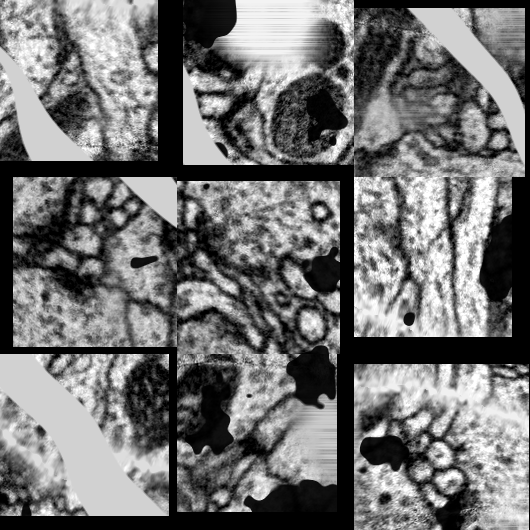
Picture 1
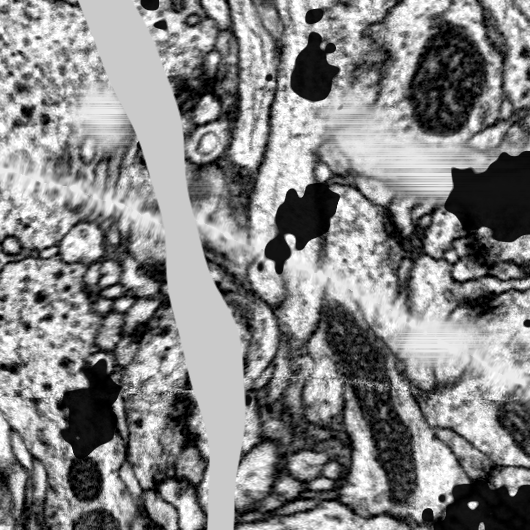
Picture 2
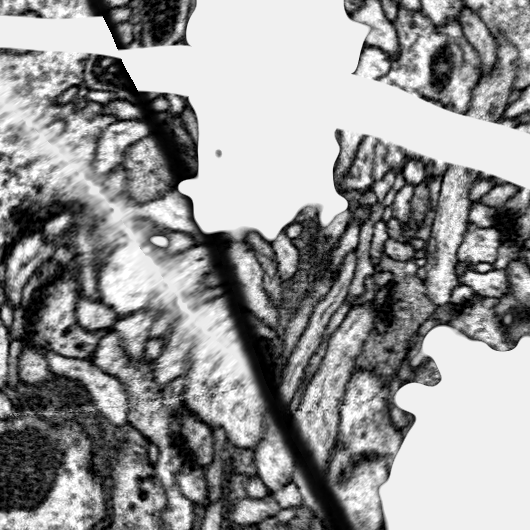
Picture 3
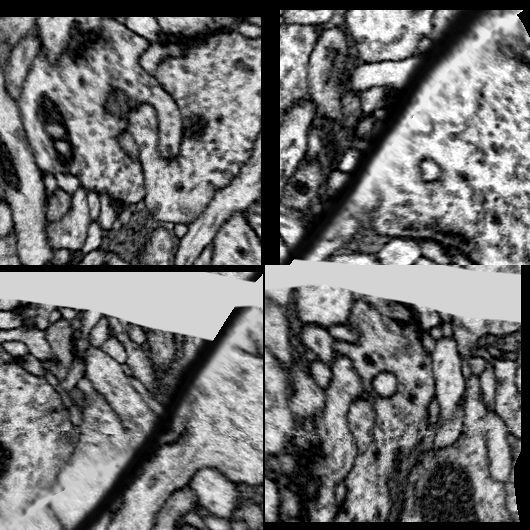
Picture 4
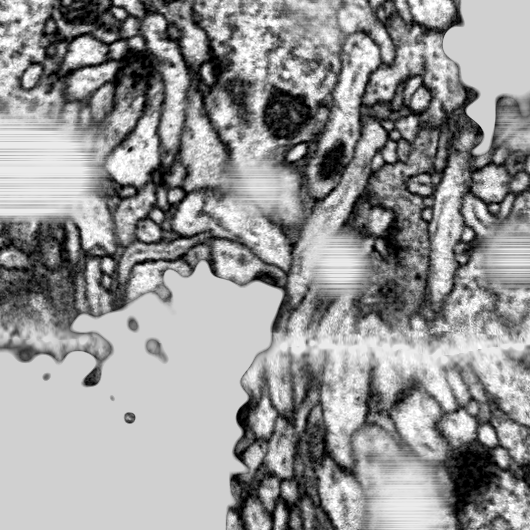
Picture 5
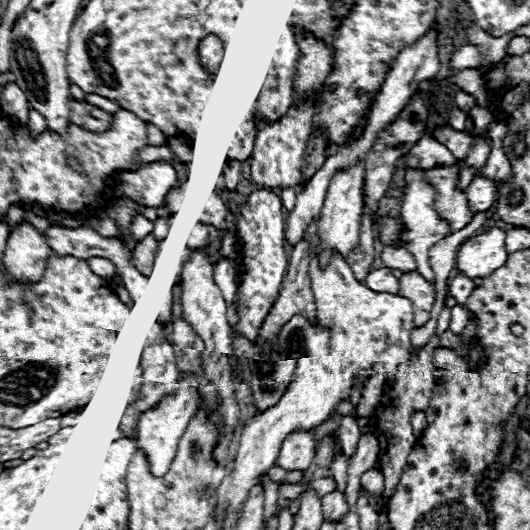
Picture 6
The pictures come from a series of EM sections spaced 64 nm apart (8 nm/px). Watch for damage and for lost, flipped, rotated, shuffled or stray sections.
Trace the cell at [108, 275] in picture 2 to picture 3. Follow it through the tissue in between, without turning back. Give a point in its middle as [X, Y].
[135, 325]

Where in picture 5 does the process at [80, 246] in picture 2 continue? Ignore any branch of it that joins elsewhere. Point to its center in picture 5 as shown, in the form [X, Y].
[99, 233]

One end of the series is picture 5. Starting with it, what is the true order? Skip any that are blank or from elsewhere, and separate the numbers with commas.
5, 3, 4, 6, 1, 2

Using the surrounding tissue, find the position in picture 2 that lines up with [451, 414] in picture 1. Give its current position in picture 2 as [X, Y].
[90, 300]

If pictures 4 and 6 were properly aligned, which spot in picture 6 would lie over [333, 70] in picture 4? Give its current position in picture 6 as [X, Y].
[453, 39]

